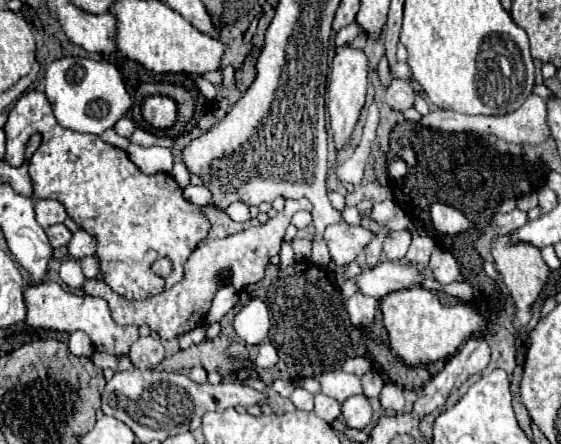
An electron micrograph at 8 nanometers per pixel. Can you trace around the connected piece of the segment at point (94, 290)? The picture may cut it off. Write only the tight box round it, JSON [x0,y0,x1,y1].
[81,199,311,339]

